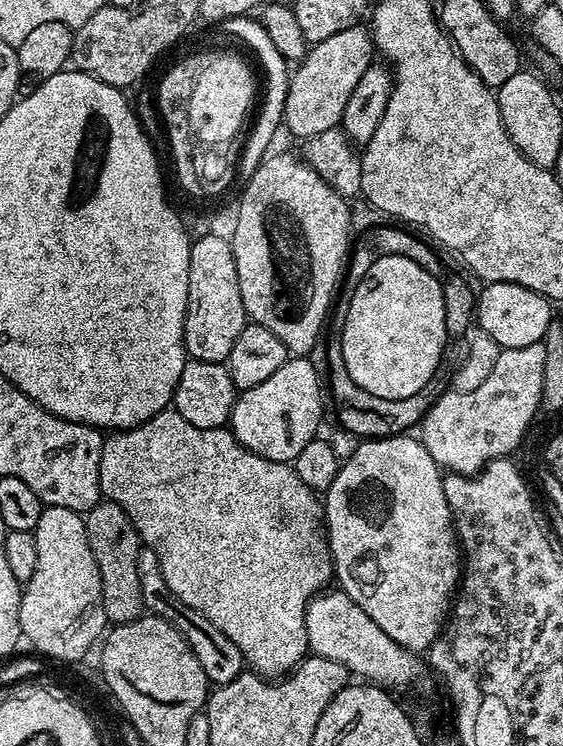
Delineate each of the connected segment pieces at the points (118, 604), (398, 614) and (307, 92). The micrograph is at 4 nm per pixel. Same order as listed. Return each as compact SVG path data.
M101 499L100 503L95 504L84 516L84 525L94 562L98 562L98 574L102 578L105 621L113 625L134 622L146 612L142 585L138 582L138 550L142 546L140 536L122 506L113 500Z
M401 434L399 436L381 436L379 439L365 439L358 446L358 450L341 463L338 474L332 485L328 487L322 503L324 527L328 534L328 545L332 555L332 570L339 591L345 592L355 604L362 606L362 610L366 610L366 614L370 614L370 618L378 626L378 630L382 630L390 638L394 638L394 642L398 642L398 646L417 654L427 653L428 647L441 634L442 625L454 603L454 593L457 591L462 575L462 553L456 539L452 511L446 502L444 476L440 465L434 462L434 458L430 458L426 446L420 443L415 435Z
M363 23L338 30L338 34L333 34L331 38L322 38L322 42L311 45L291 73L283 127L301 138L317 136L322 134L322 130L337 127L350 93L354 91L354 86L358 86L358 78L366 74L373 60L374 45L369 29Z

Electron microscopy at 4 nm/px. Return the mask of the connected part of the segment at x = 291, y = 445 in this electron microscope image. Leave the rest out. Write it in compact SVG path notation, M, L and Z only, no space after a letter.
M290 358L266 382L253 388L243 389L236 397L236 404L232 407L230 431L236 435L238 442L246 446L254 454L262 458L270 458L274 462L283 464L295 462L298 454L306 447L306 442L317 439L320 428L320 415L324 412L324 404L320 401L320 376L308 358Z

